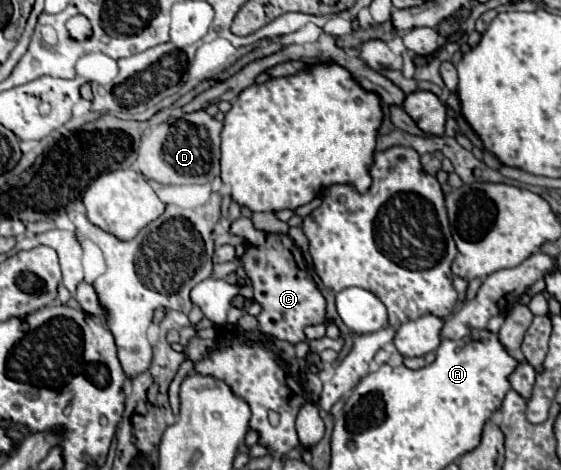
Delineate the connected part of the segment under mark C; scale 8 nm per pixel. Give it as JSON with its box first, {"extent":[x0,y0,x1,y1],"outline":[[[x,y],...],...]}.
{"extent":[230,216,326,344],"outline":[[[246,216],[234,220],[230,232],[246,240],[246,254],[240,262],[252,280],[254,300],[262,304],[262,312],[258,316],[260,330],[276,340],[286,340],[290,344],[304,342],[306,326],[326,322],[326,300],[306,272],[306,262],[298,246],[286,234],[258,232]]]}

